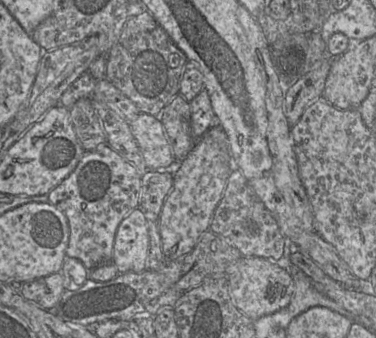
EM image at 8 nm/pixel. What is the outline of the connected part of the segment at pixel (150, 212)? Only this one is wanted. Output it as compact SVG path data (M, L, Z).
M148 170L141 177L139 208L148 221L158 221L164 202L172 190L174 175L165 171Z

